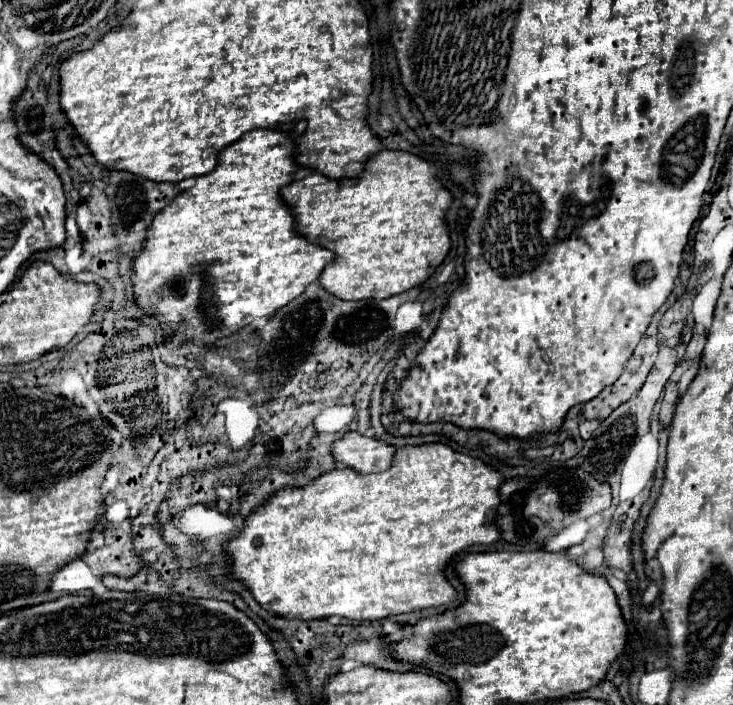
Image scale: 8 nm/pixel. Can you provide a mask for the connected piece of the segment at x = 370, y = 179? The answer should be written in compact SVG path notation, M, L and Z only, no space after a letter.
M376 152L366 160L362 176L348 180L328 180L316 172L308 174L306 178L284 186L280 198L292 210L296 232L300 232L308 242L334 252L334 262L326 264L318 280L326 292L340 300L390 298L410 290L412 286L426 282L450 250L444 216L452 202L452 194L440 186L432 162L408 152Z

